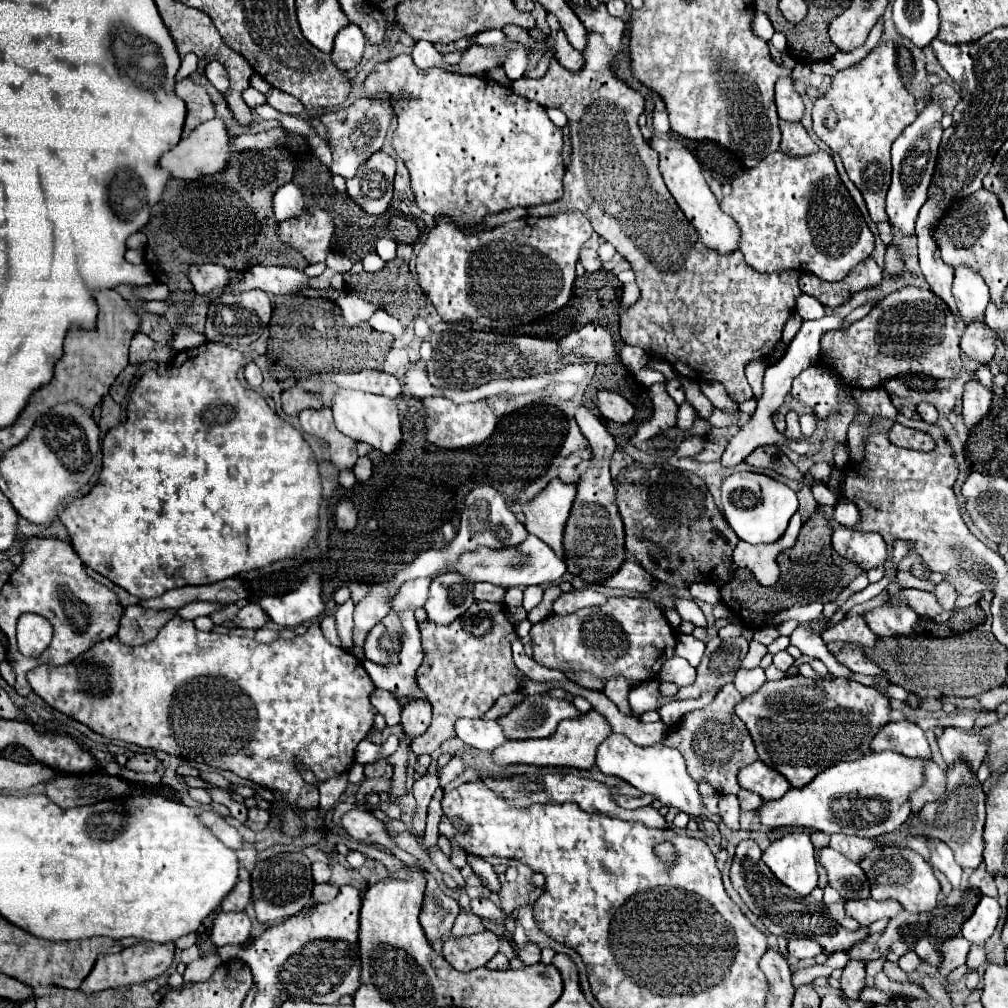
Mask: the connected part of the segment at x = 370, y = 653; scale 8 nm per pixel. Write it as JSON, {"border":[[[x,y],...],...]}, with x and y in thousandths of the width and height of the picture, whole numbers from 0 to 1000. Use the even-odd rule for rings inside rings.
{"border":[[[385,609],[363,633],[361,647],[363,653],[371,659],[383,661],[391,655],[395,655],[397,649],[397,627],[399,619],[393,615],[391,609]]]}

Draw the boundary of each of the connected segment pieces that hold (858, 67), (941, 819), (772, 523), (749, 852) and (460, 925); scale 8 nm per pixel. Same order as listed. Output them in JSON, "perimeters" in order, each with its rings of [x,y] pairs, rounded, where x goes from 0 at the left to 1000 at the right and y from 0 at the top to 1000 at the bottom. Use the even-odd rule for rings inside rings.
{"perimeters":[[[[871,42],[871,46],[851,63],[833,69],[825,75],[819,95],[808,101],[806,121],[808,131],[817,139],[825,151],[831,151],[841,177],[855,190],[863,216],[867,220],[881,218],[877,210],[877,196],[883,185],[883,145],[895,129],[911,117],[909,97],[897,87],[891,69],[891,54],[887,42]],[[819,107],[829,109],[831,123],[821,133],[813,133],[813,115]]],[[[958,758],[940,762],[938,768],[940,768],[938,788],[931,792],[931,796],[919,798],[915,804],[907,806],[901,825],[938,835],[944,841],[948,855],[954,861],[968,861],[974,855],[974,843],[976,843],[974,823],[976,823],[976,792],[978,790],[968,770],[962,768],[962,764],[958,764]]],[[[728,468],[714,482],[716,510],[730,532],[742,540],[766,540],[776,534],[786,510],[792,506],[790,488],[780,480],[750,468]]],[[[736,833],[726,853],[724,871],[726,871],[728,883],[736,889],[740,899],[758,915],[758,919],[766,927],[778,929],[782,933],[784,931],[804,931],[804,933],[813,935],[819,944],[841,944],[849,935],[859,931],[859,925],[855,921],[849,925],[841,925],[835,919],[831,919],[831,915],[827,915],[823,909],[813,913],[813,907],[819,907],[817,897],[810,895],[806,889],[792,891],[786,883],[782,883],[768,871],[768,867],[764,865],[764,861],[758,859],[754,849],[756,849],[756,843],[752,841],[748,833]]],[[[456,903],[446,927],[448,927],[448,931],[456,931],[456,929],[468,929],[468,927],[476,927],[476,925],[484,925],[478,911],[472,907]]]]}

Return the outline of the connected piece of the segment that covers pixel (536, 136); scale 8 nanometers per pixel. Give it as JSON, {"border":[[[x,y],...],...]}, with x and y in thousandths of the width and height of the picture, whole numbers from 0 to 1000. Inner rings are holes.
{"border":[[[405,54],[375,63],[363,77],[361,89],[365,95],[383,91],[391,97],[395,91],[401,93],[401,97],[391,103],[395,127],[389,135],[389,145],[407,171],[409,188],[417,208],[429,214],[437,210],[456,224],[466,224],[478,220],[482,212],[510,204],[532,204],[558,194],[558,127],[546,121],[540,105],[514,97],[506,87],[482,81],[482,77],[476,75],[448,73],[438,67],[417,69]]]}

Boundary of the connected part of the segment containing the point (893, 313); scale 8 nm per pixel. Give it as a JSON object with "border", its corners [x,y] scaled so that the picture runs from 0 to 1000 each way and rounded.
{"border":[[[899,284],[873,298],[861,313],[839,327],[823,327],[815,333],[815,361],[845,387],[873,385],[879,377],[897,371],[917,371],[927,377],[948,375],[954,367],[950,339],[958,321],[946,315],[940,304],[923,288]]]}

